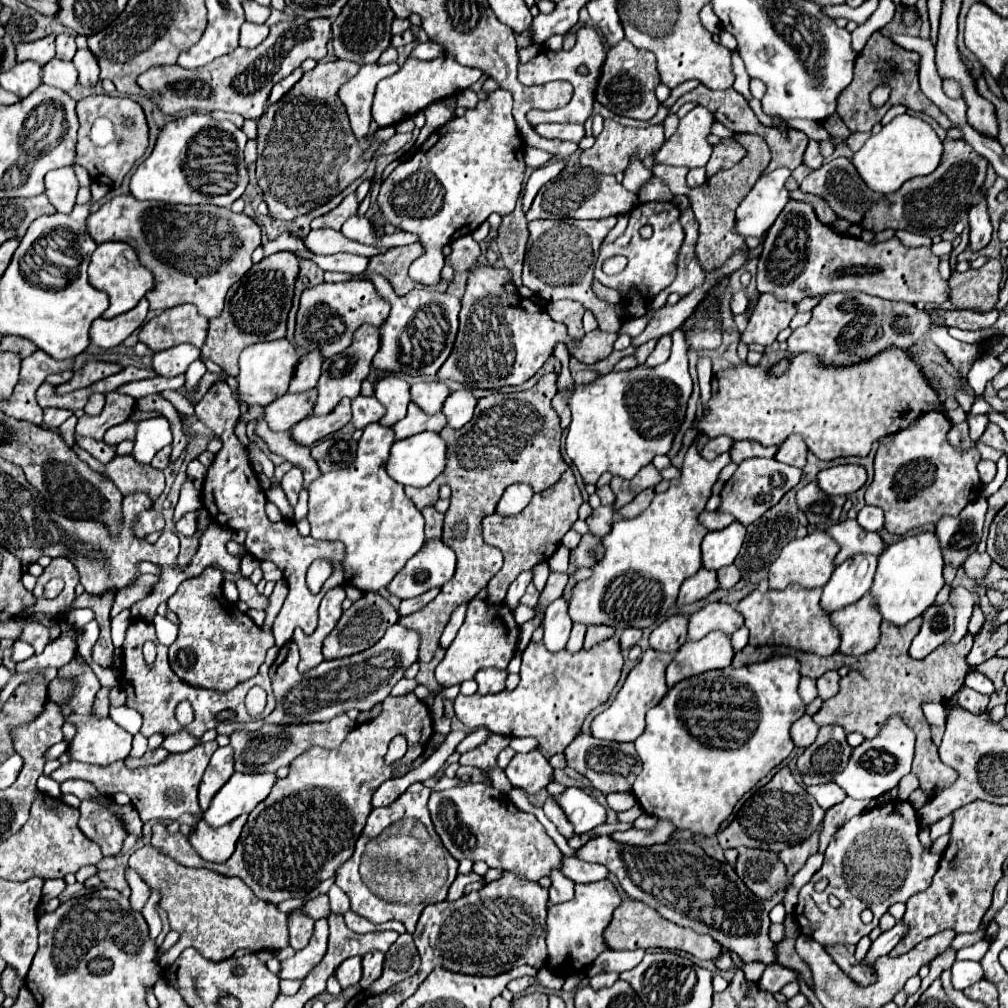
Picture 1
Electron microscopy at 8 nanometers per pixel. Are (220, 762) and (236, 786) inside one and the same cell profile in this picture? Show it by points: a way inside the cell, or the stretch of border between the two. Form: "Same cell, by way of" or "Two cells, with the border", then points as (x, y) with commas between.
Two cells, with the border (203, 811), (208, 809), (216, 792), (226, 784), (235, 771)

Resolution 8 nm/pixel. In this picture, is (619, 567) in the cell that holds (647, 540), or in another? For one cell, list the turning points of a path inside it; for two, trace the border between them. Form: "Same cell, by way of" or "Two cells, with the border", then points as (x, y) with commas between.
Same cell, by way of (632, 553)

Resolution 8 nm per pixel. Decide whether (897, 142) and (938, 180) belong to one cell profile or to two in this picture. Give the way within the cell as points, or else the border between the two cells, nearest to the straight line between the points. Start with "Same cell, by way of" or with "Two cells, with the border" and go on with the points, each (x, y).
Two cells, with the border (893, 192), (899, 190), (904, 185), (904, 182), (915, 177), (927, 176), (936, 170), (943, 158), (943, 141)

